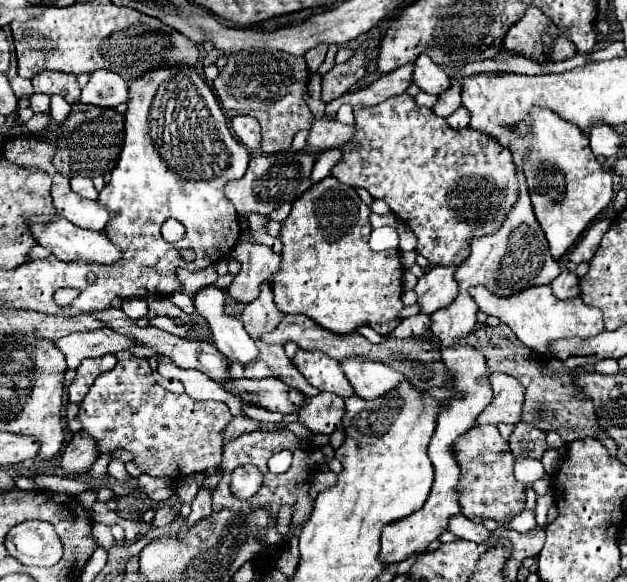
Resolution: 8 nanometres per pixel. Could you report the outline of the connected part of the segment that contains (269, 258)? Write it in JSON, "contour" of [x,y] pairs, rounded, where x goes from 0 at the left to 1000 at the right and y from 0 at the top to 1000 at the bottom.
{"contour":[[[376,416],[367,433],[370,447],[386,454],[383,471],[370,481],[370,512],[380,522],[399,522],[415,505],[415,488],[421,481],[434,481],[434,474],[447,464],[447,436],[437,436],[427,423]]]}

